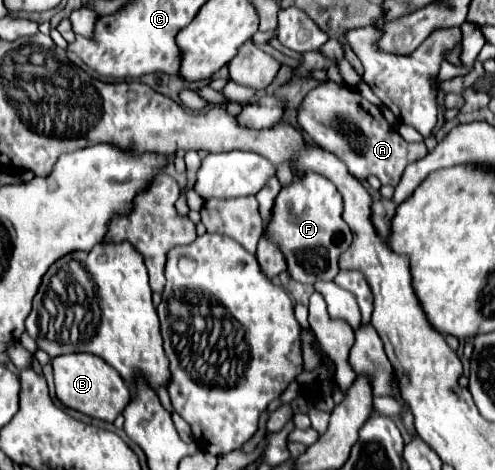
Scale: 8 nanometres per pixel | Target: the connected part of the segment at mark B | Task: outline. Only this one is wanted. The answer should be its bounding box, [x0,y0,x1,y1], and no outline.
[51,353,131,421]

